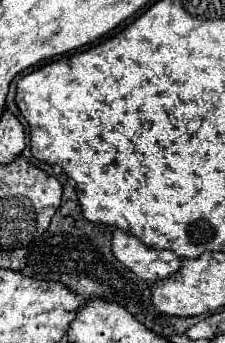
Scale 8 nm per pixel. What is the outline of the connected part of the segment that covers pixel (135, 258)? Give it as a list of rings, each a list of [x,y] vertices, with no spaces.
[[[115,229],[111,239],[111,249],[127,269],[148,282],[163,280],[181,267],[181,259],[169,249],[151,249],[143,245],[137,237]]]

